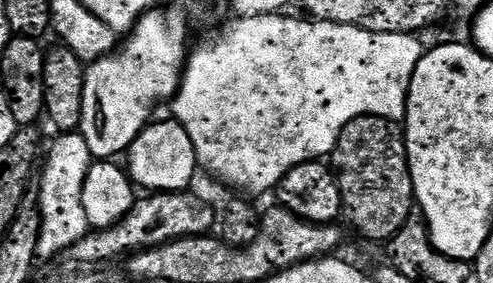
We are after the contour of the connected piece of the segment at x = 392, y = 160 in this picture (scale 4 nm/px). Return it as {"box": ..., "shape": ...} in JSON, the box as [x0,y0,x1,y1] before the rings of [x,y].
{"box":[331,114,415,244],"shape":[[[370,114],[365,115],[364,118],[351,120],[351,124],[343,128],[337,147],[333,149],[331,166],[337,175],[344,221],[349,221],[363,237],[381,244],[388,243],[389,239],[397,235],[399,228],[407,224],[409,215],[415,210],[413,181],[402,123],[376,118]]]}

